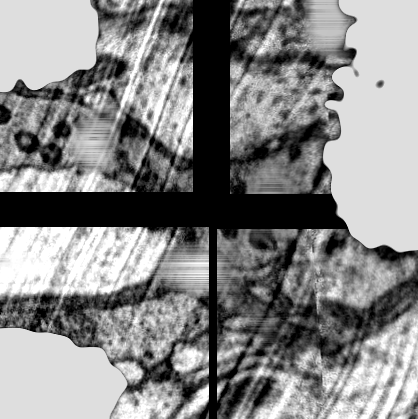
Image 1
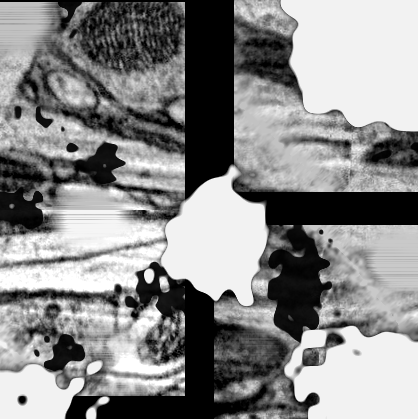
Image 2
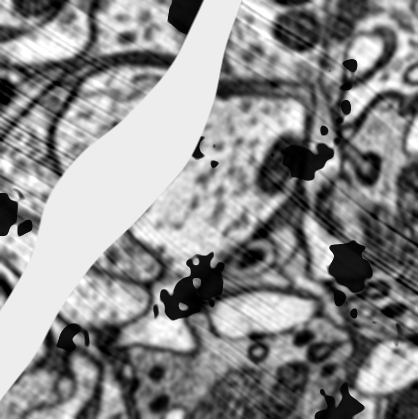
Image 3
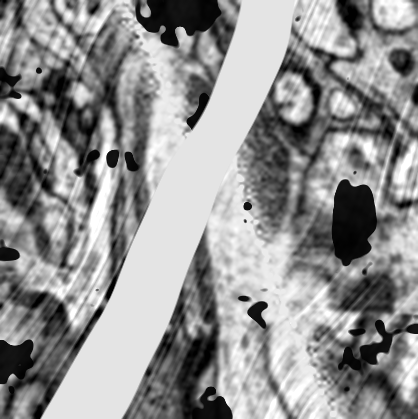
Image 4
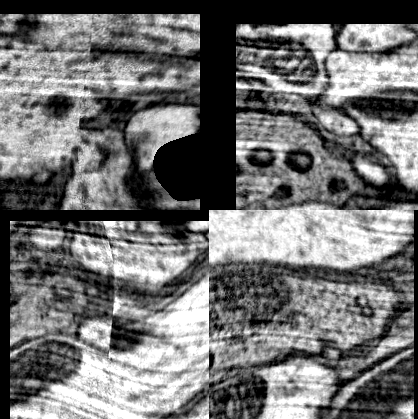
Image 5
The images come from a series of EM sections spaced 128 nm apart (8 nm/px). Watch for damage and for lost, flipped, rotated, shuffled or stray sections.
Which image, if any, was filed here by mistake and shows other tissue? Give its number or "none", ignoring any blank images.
3

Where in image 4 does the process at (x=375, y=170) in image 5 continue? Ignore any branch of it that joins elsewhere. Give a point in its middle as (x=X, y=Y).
(x=295, y=103)

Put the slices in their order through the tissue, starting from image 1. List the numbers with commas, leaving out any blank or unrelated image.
1, 5, 4, 2

